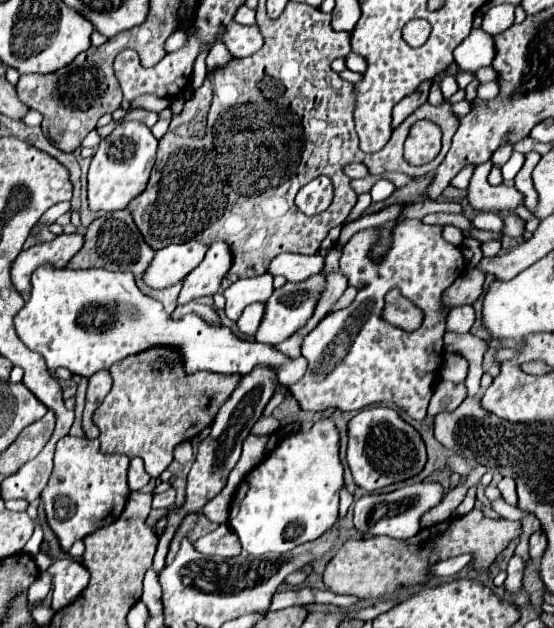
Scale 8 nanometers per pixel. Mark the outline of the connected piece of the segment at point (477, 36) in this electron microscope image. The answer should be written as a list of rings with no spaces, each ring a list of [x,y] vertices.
[[[473,29],[471,35],[455,49],[455,61],[461,69],[475,73],[493,63],[493,39],[483,29]]]

